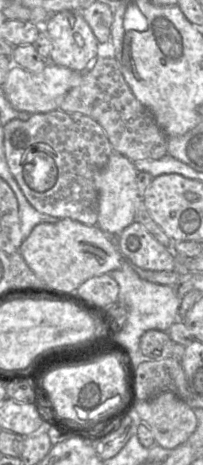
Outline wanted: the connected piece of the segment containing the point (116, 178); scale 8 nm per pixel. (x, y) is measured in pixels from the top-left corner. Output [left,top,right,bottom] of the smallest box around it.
[95,152,139,236]

